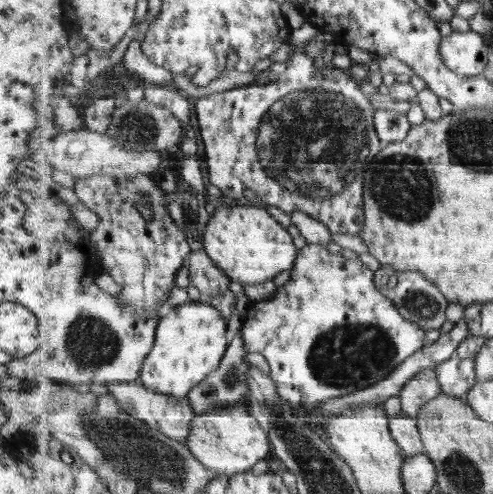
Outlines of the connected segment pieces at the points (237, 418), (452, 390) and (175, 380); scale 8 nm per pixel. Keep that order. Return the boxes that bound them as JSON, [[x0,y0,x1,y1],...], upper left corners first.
[[184,405,273,476],[435,352,476,398],[139,298,229,398]]

